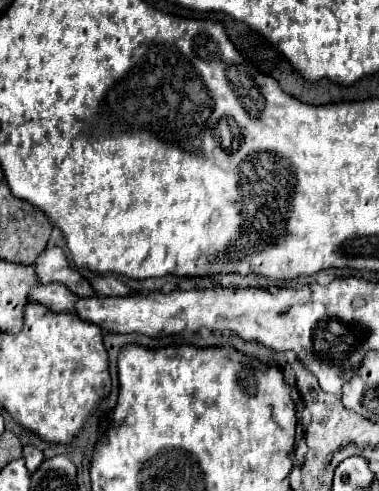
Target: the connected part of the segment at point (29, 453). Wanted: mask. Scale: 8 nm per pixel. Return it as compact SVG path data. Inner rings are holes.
M26 445L24 447L24 459L26 459L26 467L30 473L34 473L38 469L38 465L44 461L44 455L40 449L36 449L34 445Z

